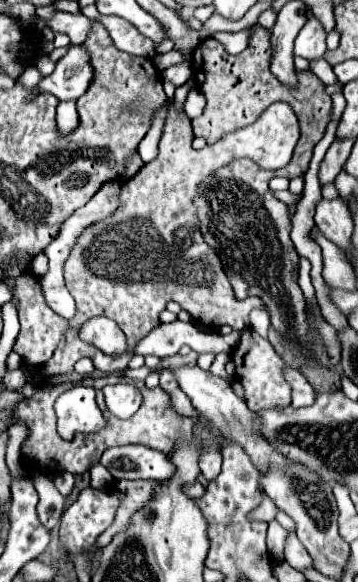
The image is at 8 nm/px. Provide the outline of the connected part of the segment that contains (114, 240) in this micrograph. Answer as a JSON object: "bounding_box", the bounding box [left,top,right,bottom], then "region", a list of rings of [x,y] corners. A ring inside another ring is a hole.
{"bounding_box":[53,103,299,373],"region":[[[172,103],[165,121],[165,133],[158,144],[157,159],[143,165],[135,177],[121,185],[119,209],[105,221],[89,225],[65,261],[65,285],[77,301],[77,315],[71,319],[71,329],[65,333],[61,347],[53,353],[53,373],[71,373],[75,361],[81,357],[89,357],[93,365],[105,373],[125,369],[133,357],[135,345],[161,325],[159,315],[169,301],[181,303],[181,309],[187,309],[199,325],[209,329],[221,325],[245,329],[253,309],[267,309],[259,297],[247,297],[243,301],[235,297],[221,269],[221,261],[199,235],[193,197],[197,185],[219,167],[225,167],[231,159],[250,158],[266,170],[285,167],[291,161],[297,139],[299,123],[293,109],[287,103],[273,103],[253,125],[227,133],[211,147],[195,151],[191,147],[191,119],[185,111],[176,111]],[[97,315],[113,319],[123,329],[129,343],[127,353],[109,357],[77,337],[81,325]]]}

